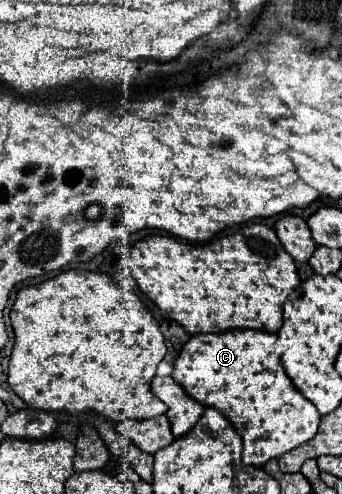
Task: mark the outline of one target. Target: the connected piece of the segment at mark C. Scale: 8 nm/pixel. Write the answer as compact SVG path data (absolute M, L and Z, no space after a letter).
M246 328L246 330L226 330L220 334L196 334L184 344L172 370L172 378L180 382L182 388L194 400L198 400L204 406L220 410L232 422L232 426L244 440L242 462L250 466L264 466L270 458L278 458L286 454L286 450L292 450L308 442L316 434L320 422L320 412L316 410L316 406L294 388L282 364L276 360L274 344L276 334L264 330Z

